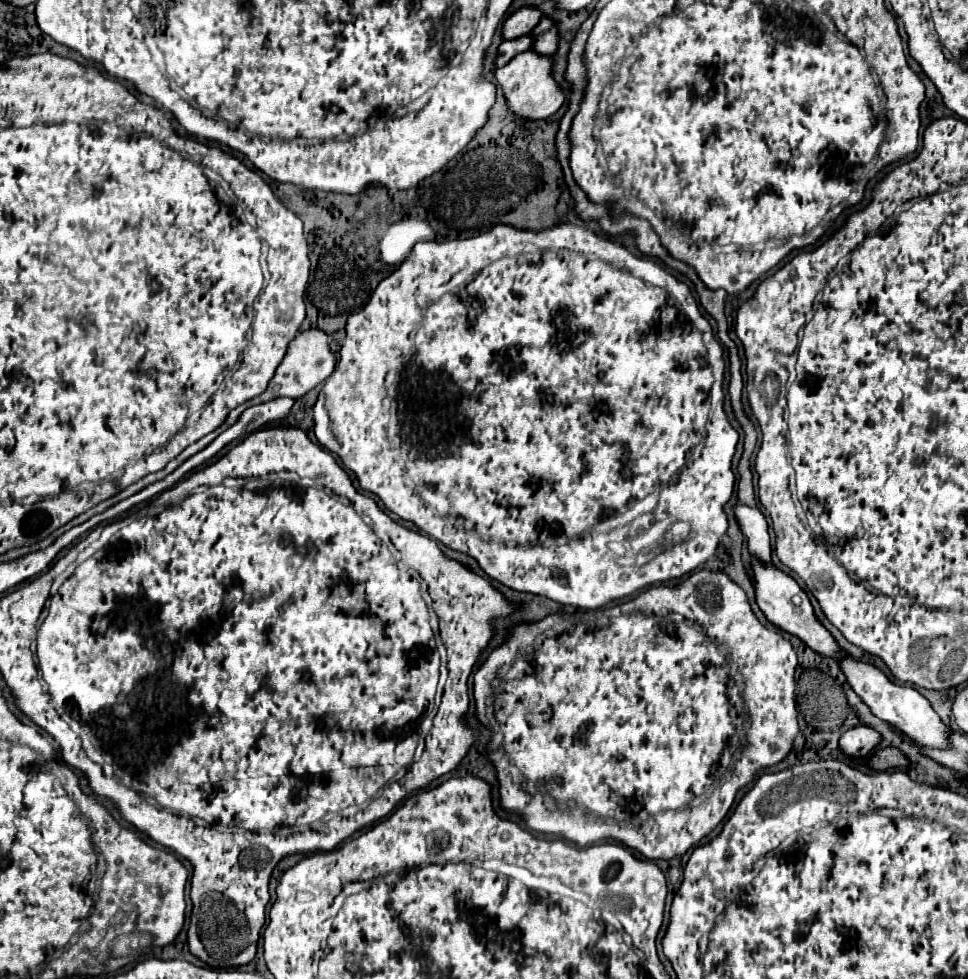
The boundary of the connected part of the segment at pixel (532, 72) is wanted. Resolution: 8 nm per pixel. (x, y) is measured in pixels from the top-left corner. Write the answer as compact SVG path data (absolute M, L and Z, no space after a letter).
M528 50L514 56L506 66L494 72L494 80L502 88L510 114L522 120L544 120L560 110L560 106L564 104L564 92L552 80L550 66L552 66L552 58L538 56L536 52Z

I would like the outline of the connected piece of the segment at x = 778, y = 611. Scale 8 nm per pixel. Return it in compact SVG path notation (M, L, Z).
M752 558L750 566L752 566L754 588L756 588L756 604L764 612L764 616L766 616L766 620L770 624L778 626L780 630L784 630L788 634L794 634L796 638L800 638L804 644L808 644L812 650L816 650L822 656L832 656L834 660L840 660L846 654L836 644L836 640L832 638L832 634L818 622L818 618L814 616L814 610L812 610L812 604L808 600L806 592L798 586L798 582L794 578L790 578L788 574L784 574L776 566L762 564L756 558Z

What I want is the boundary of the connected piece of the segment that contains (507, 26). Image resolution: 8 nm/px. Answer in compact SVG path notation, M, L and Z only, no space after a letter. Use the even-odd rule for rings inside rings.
M534 8L516 10L502 22L502 38L514 40L514 38L526 36L530 32L530 28L534 28L534 24L538 24L538 18L540 16L538 16L538 12L534 12Z

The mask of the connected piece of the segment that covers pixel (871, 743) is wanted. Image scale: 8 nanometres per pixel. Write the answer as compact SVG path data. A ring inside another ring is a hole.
M868 726L850 728L840 736L840 742L838 742L840 750L852 758L868 756L878 744L880 744L880 734Z

